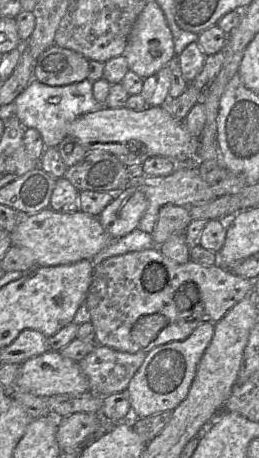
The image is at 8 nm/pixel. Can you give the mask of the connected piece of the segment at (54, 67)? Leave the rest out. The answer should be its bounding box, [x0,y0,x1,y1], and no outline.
[34,45,89,86]

